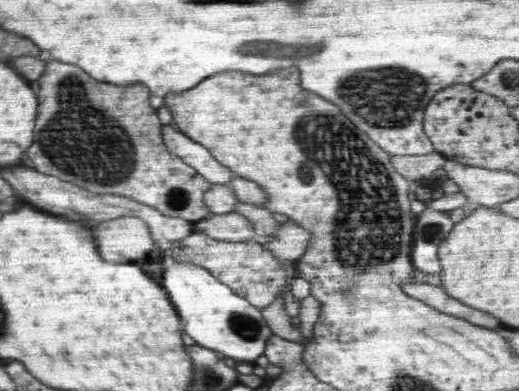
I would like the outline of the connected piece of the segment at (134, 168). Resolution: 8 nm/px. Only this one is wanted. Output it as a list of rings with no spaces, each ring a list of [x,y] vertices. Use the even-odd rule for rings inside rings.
[[[53,58],[47,60],[42,76],[36,96],[35,138],[25,152],[39,172],[98,195],[126,196],[165,216],[192,222],[208,217],[210,211],[203,198],[212,184],[168,152],[146,87],[100,83],[81,68]]]

